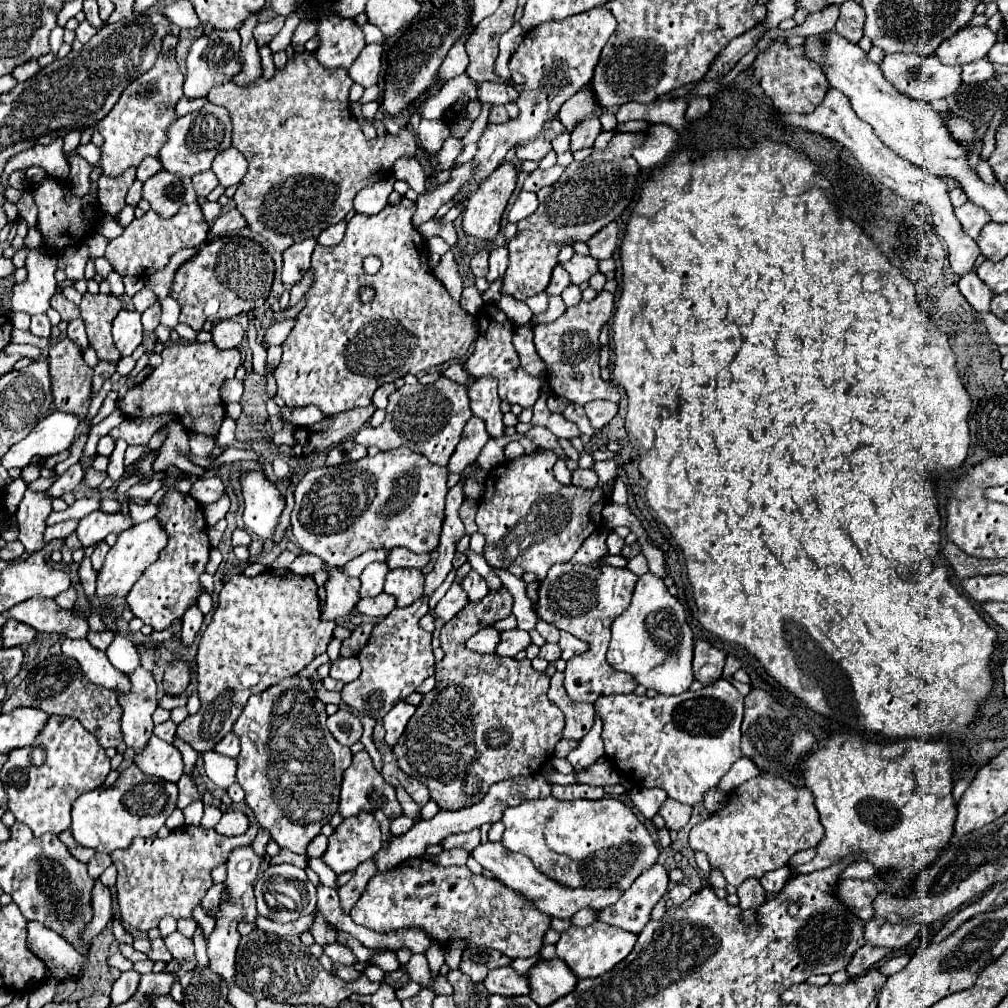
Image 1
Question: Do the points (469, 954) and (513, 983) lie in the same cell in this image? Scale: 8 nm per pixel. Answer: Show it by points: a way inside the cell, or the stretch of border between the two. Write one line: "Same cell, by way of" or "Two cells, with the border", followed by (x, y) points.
Two cells, with the border (484, 983), (485, 976), (488, 976), (488, 973), (490, 971), (493, 971), (495, 968), (510, 966)

